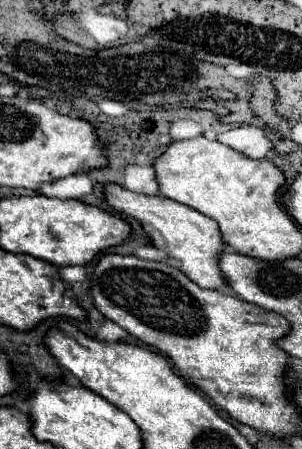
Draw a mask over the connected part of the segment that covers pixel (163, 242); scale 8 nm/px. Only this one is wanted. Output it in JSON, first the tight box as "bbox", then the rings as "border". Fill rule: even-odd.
{"bbox":[106,184,228,290],"border":[[[116,184],[106,186],[106,202],[114,210],[136,218],[142,224],[144,232],[150,236],[152,244],[158,250],[168,254],[168,264],[176,266],[178,270],[188,274],[188,278],[192,278],[192,282],[196,282],[198,286],[210,288],[210,290],[228,288],[224,274],[218,268],[220,252],[224,250],[224,238],[220,234],[218,224],[212,218],[200,214],[198,210],[190,210],[188,206],[178,204],[170,198],[136,194],[122,186],[116,186]]]}

